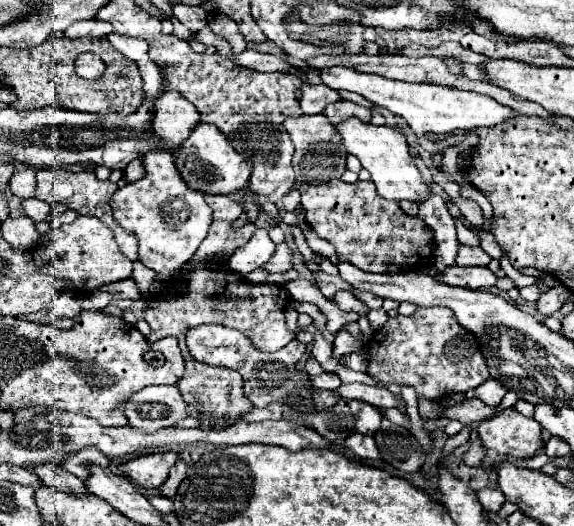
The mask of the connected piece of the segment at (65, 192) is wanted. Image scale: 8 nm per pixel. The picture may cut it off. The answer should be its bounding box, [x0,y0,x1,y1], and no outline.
[37,168,137,262]

